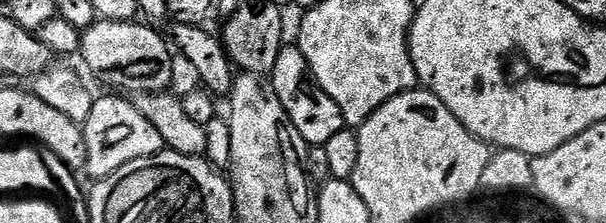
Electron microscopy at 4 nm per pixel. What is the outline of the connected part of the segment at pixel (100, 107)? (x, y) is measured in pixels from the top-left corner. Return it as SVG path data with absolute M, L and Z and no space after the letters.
M98 96L91 107L91 115L83 123L87 159L84 172L90 173L93 179L100 179L119 171L123 163L131 163L135 159L147 159L165 149L165 140L143 115L139 115L136 104L132 100L124 101L121 97Z

